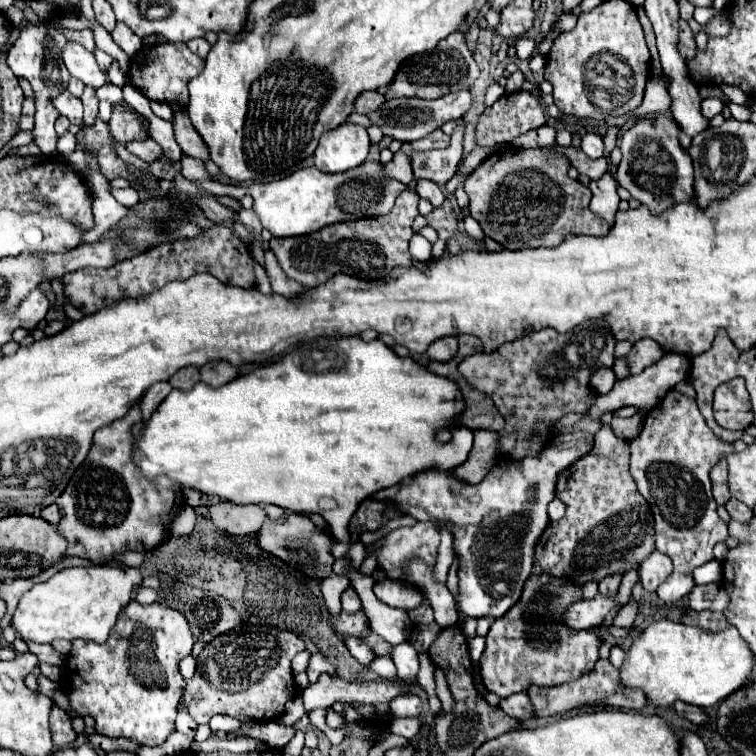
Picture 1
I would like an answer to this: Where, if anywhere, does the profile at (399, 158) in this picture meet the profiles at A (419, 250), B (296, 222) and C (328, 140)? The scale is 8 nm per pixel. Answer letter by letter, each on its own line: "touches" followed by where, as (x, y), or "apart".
A: apart
B: touches (391, 177)
C: apart

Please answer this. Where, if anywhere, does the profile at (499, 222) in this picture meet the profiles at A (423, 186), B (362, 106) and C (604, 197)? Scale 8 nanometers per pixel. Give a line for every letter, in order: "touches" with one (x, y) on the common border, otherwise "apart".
A: apart
B: apart
C: touches (593, 211)

